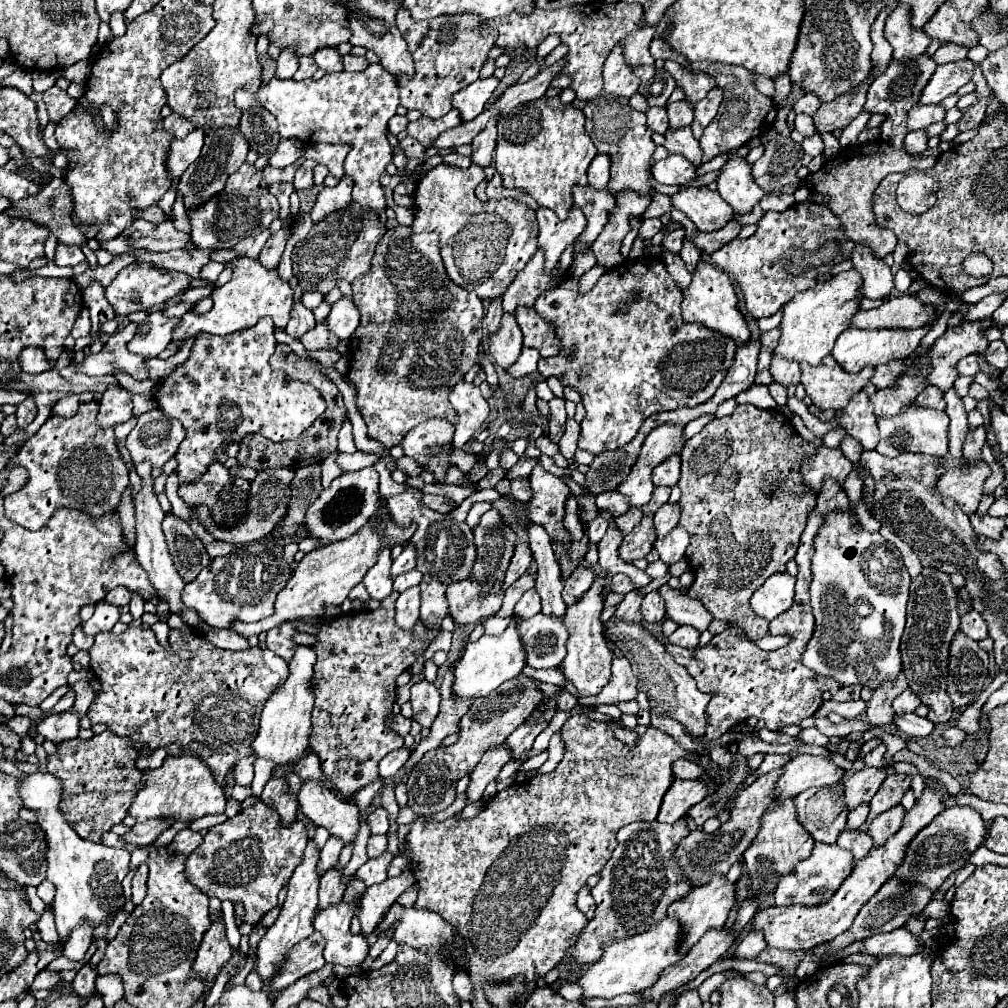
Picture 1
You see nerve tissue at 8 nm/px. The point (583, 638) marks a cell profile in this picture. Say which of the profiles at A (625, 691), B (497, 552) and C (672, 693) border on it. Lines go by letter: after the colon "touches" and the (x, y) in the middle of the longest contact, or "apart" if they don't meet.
A: touches (607, 682)
B: apart
C: touches (607, 640)

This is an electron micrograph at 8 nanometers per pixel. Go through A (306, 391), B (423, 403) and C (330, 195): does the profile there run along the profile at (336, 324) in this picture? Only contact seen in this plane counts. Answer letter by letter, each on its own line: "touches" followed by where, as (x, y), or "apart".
A: apart
B: touches (359, 320)
C: apart

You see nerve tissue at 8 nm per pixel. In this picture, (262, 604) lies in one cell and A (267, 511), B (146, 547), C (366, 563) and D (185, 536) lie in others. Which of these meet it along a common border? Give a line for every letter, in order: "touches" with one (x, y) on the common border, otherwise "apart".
A: touches (253, 540)
B: touches (190, 607)
C: touches (273, 604)
D: touches (199, 572)

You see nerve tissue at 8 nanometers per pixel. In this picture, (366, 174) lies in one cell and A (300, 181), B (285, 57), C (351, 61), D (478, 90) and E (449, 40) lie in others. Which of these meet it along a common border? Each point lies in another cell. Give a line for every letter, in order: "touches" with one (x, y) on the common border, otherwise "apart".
A: apart
B: touches (283, 78)
C: touches (356, 71)
D: apart
E: touches (398, 90)

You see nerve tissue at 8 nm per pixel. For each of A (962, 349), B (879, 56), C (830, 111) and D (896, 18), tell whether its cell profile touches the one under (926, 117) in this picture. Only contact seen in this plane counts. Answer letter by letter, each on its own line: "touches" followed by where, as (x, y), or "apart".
A: apart
B: apart
C: apart
D: apart

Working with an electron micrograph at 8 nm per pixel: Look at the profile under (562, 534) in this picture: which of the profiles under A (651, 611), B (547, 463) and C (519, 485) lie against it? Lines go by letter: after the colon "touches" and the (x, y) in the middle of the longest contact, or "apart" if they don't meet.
A: apart
B: touches (548, 471)
C: touches (531, 490)

